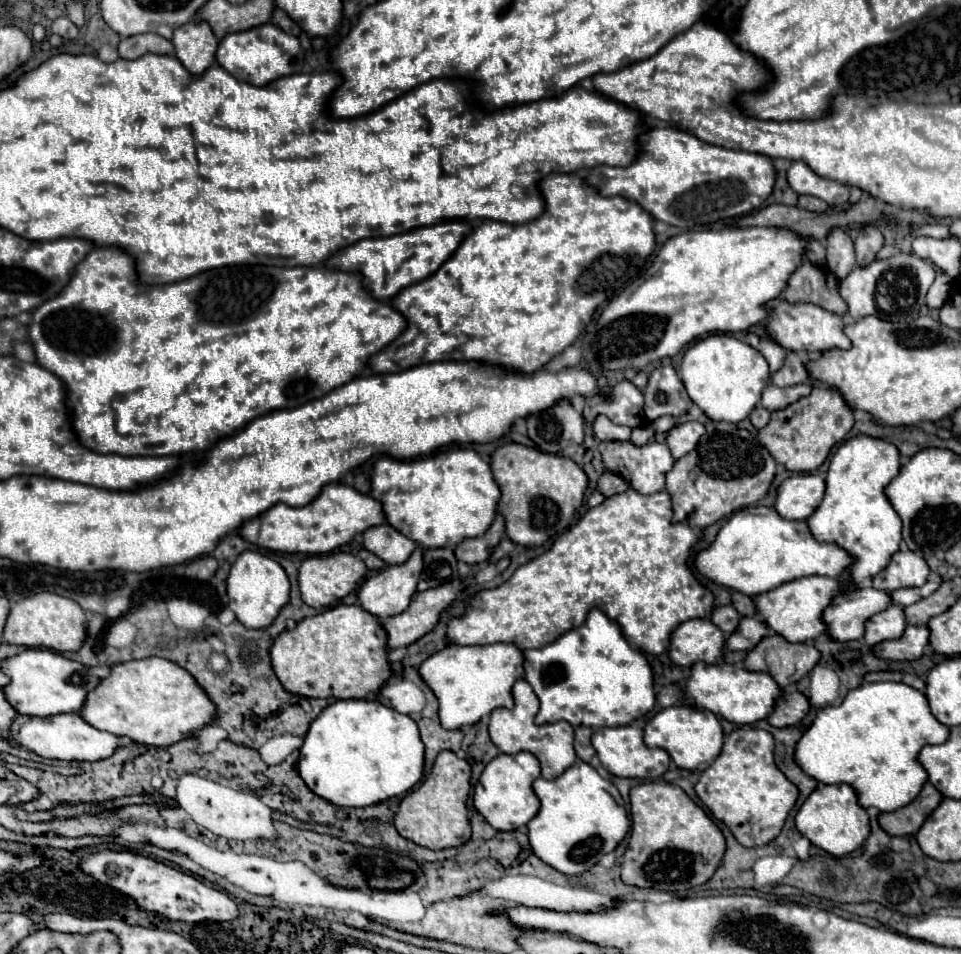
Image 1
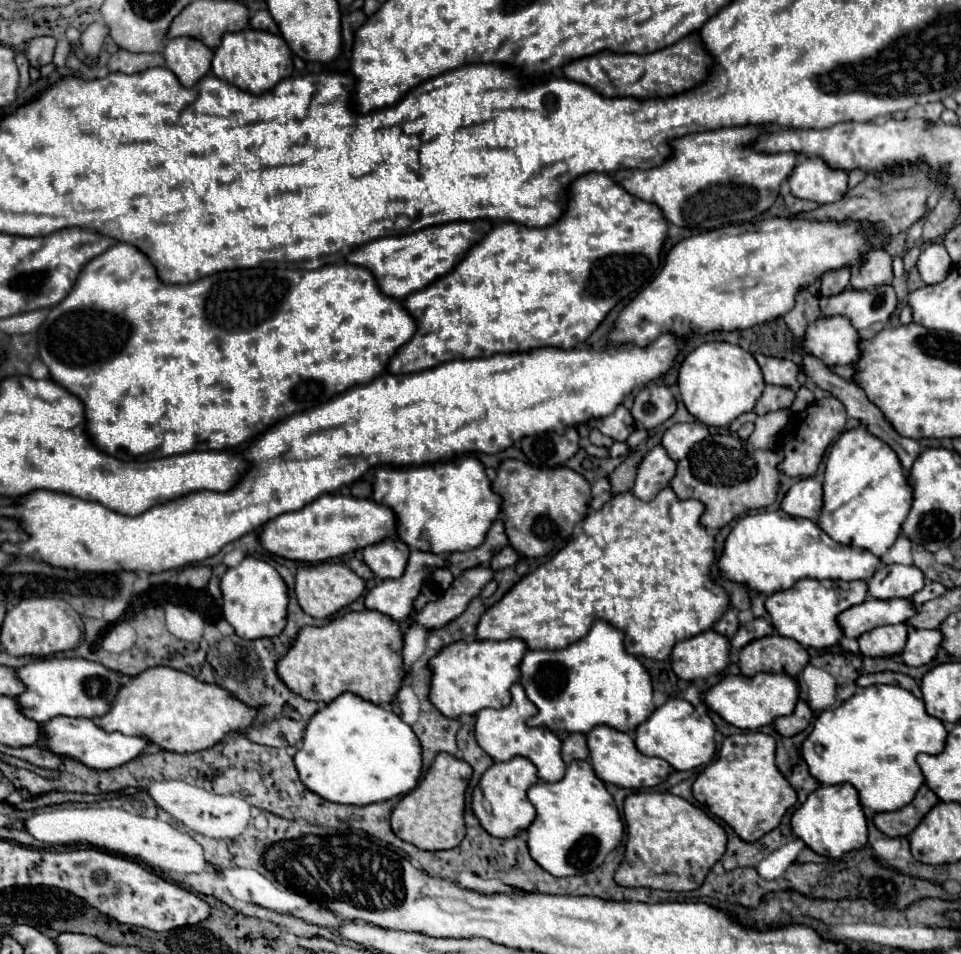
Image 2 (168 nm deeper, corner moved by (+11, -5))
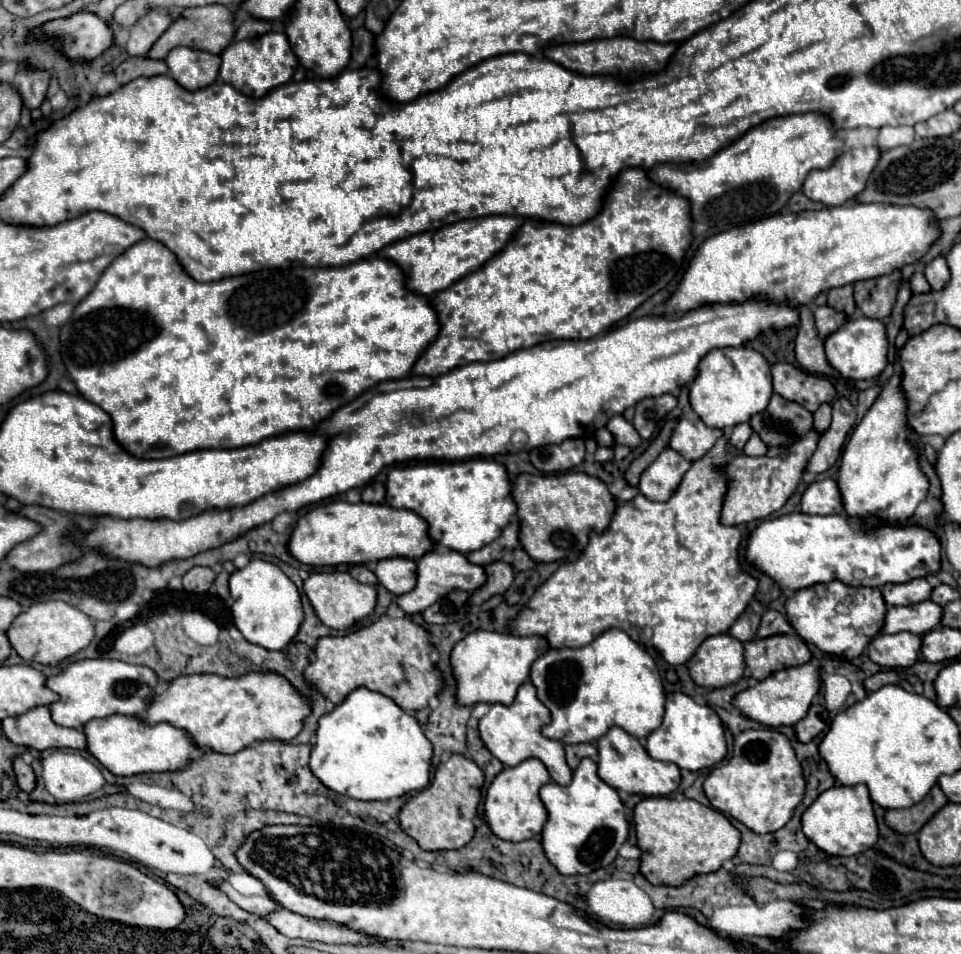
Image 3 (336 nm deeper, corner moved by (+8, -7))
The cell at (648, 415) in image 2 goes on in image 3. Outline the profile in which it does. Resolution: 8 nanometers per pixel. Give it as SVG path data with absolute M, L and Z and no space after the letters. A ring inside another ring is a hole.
M661 395L653 399L643 399L635 405L635 419L633 427L643 439L651 439L661 419L677 405L677 399L673 395Z

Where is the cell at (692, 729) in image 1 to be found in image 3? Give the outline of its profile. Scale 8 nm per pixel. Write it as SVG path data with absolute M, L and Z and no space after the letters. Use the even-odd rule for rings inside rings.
M669 693L665 703L665 717L657 731L647 737L647 753L659 761L671 761L681 769L699 771L721 763L727 755L725 729L719 715L709 705L699 705L685 693Z

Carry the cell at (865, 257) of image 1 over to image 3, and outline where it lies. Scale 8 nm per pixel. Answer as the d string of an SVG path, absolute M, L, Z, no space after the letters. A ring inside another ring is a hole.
M893 271L883 277L857 281L855 285L857 309L875 319L887 319L895 305L897 291L901 287L901 271Z

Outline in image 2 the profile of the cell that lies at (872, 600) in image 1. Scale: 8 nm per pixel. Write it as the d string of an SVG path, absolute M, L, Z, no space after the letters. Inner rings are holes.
M866 599L860 605L852 605L842 611L836 621L842 629L844 637L858 639L862 633L878 627L878 625L894 625L906 623L908 615L912 615L914 605L910 599Z

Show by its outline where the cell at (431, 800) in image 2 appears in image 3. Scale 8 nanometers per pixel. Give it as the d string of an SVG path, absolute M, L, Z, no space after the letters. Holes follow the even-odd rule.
M451 755L449 761L441 763L435 771L435 779L431 781L431 785L405 803L399 813L401 829L411 835L425 851L461 849L475 835L473 817L477 815L483 783L485 775L475 761L463 755Z

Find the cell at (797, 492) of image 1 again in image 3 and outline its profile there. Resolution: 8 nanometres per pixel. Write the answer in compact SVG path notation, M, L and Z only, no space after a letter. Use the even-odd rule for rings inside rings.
M835 479L815 481L807 487L801 499L801 511L809 515L833 515L843 513L843 501Z

